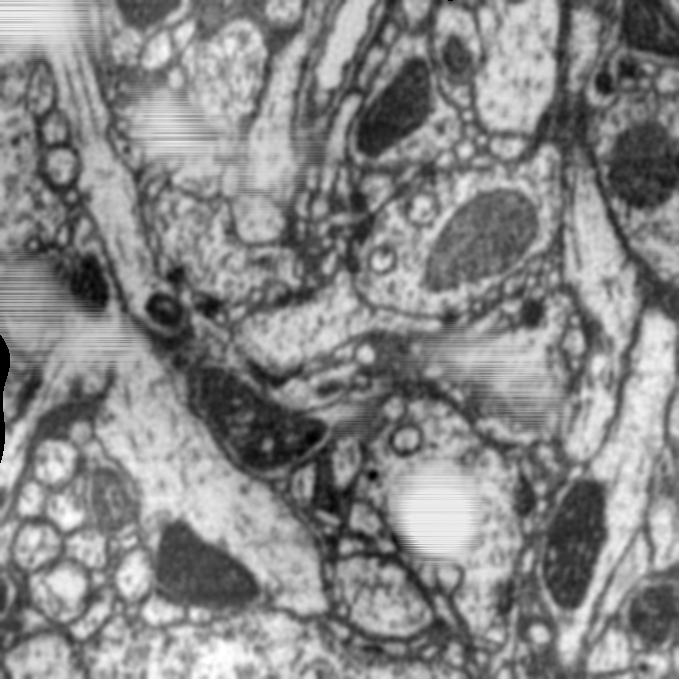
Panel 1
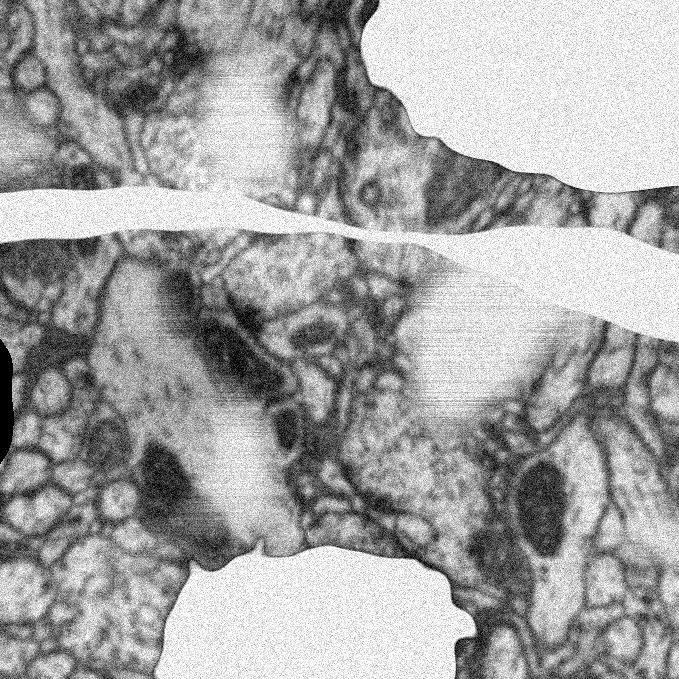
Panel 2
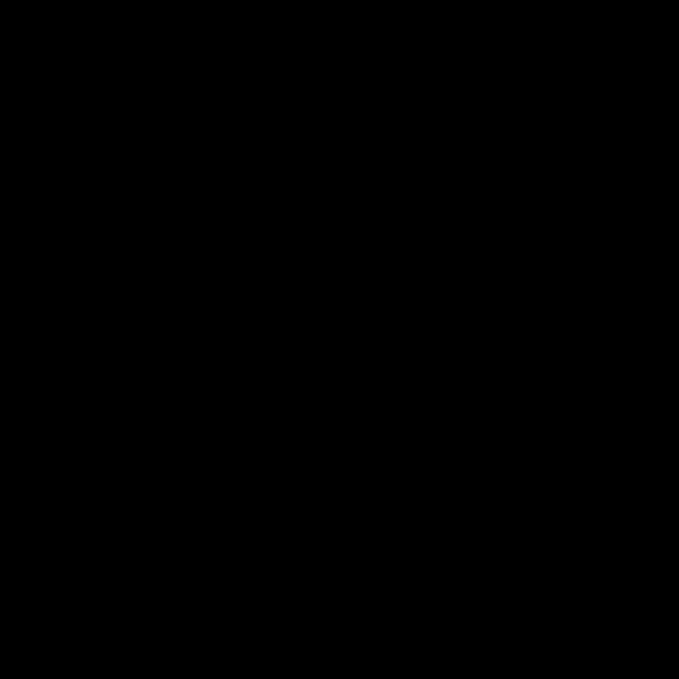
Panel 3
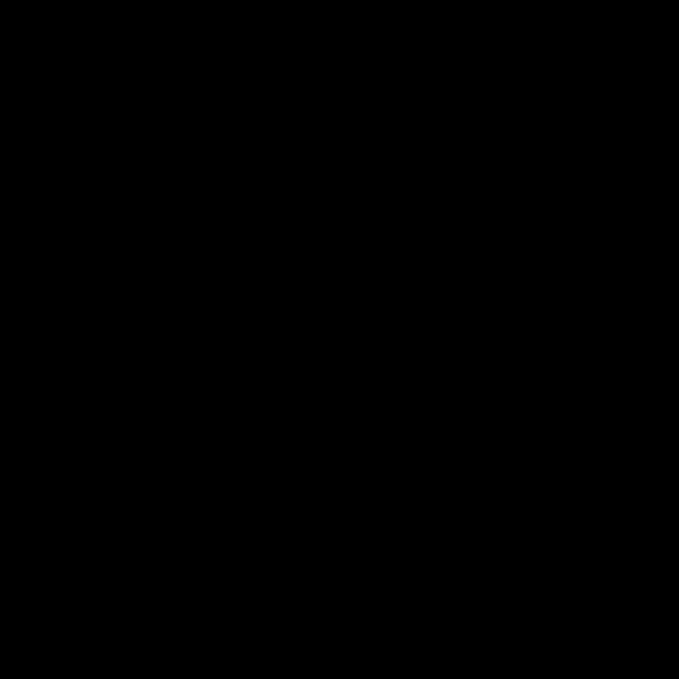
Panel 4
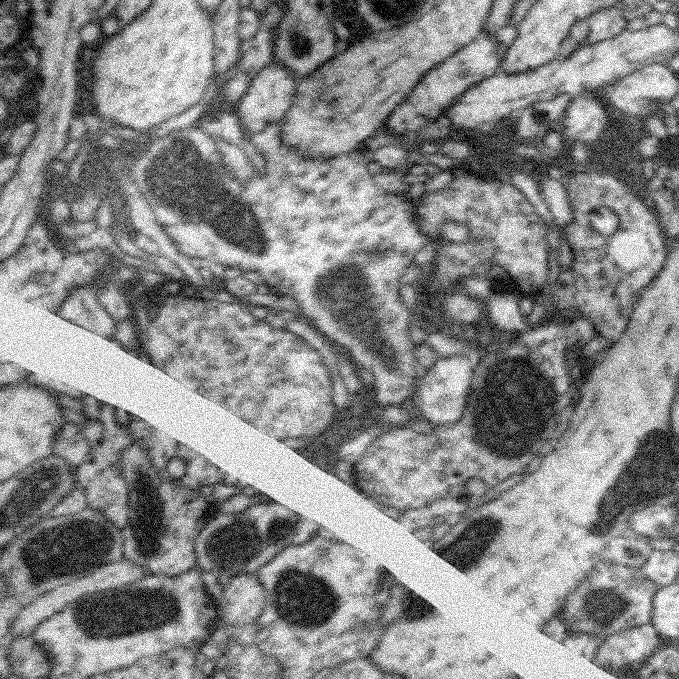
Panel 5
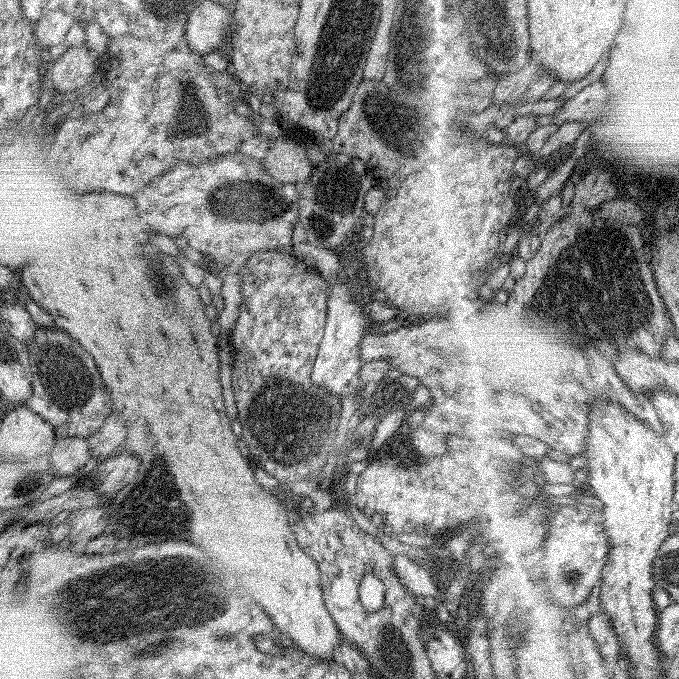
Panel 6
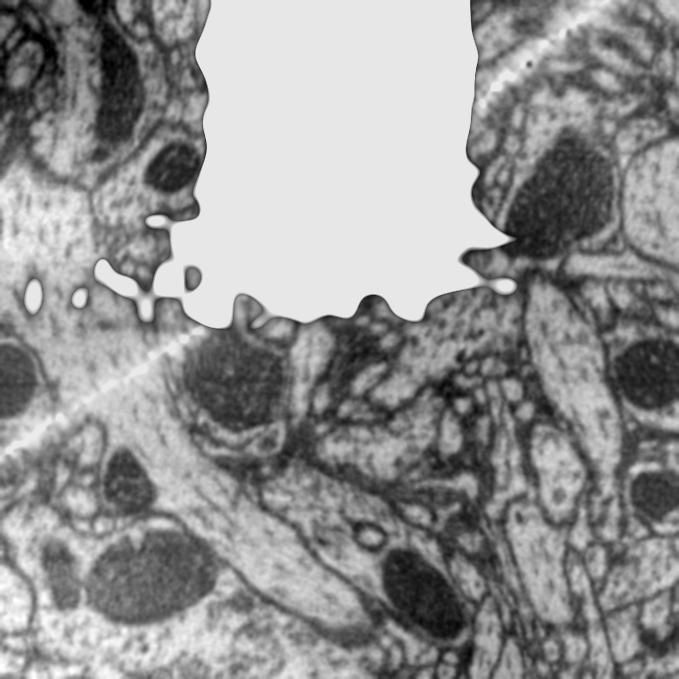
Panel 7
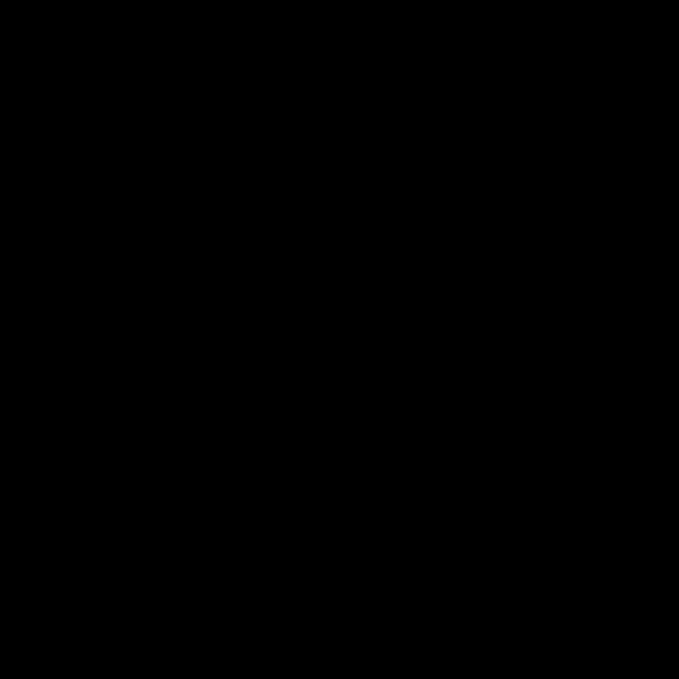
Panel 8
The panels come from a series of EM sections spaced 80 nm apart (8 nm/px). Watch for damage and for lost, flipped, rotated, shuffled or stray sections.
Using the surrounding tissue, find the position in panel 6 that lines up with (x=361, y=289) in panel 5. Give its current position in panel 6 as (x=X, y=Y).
(x=443, y=362)

